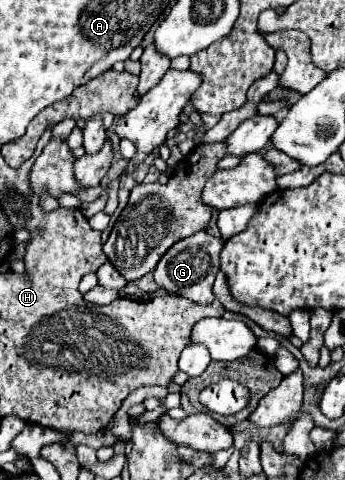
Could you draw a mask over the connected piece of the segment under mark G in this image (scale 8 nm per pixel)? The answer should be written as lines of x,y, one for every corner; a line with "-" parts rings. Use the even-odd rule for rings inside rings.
197,231
191,237
185,237
181,241
177,241
167,253
165,257
161,257
161,261
157,263
157,269
153,271
155,283
159,285
159,289
165,289
173,295
185,297
193,303
199,305
209,305
215,297
213,297
213,281
215,275
219,271
219,253
223,249
223,239
221,237
213,237
205,231

